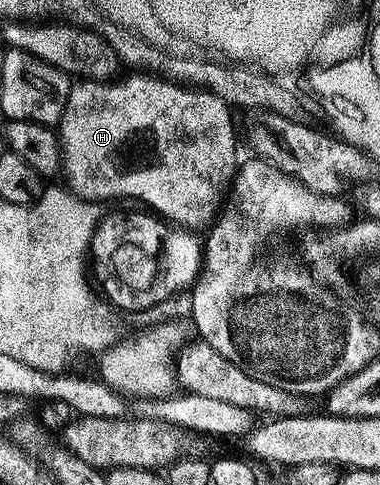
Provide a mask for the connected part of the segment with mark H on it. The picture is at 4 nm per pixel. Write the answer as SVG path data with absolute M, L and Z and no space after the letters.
M133 72L130 78L125 78L122 82L117 81L77 80L69 87L69 99L59 123L63 170L66 175L69 173L70 183L68 182L68 185L80 198L92 200L98 204L105 204L108 198L134 198L137 202L146 202L150 206L146 206L150 211L156 212L162 219L178 224L180 227L208 227L222 209L239 169L239 157L237 158L239 134L238 131L237 134L233 131L233 118L229 115L231 113L230 105L208 88L194 88L192 85L182 84L180 81L170 80L165 76L154 76L149 72Z

